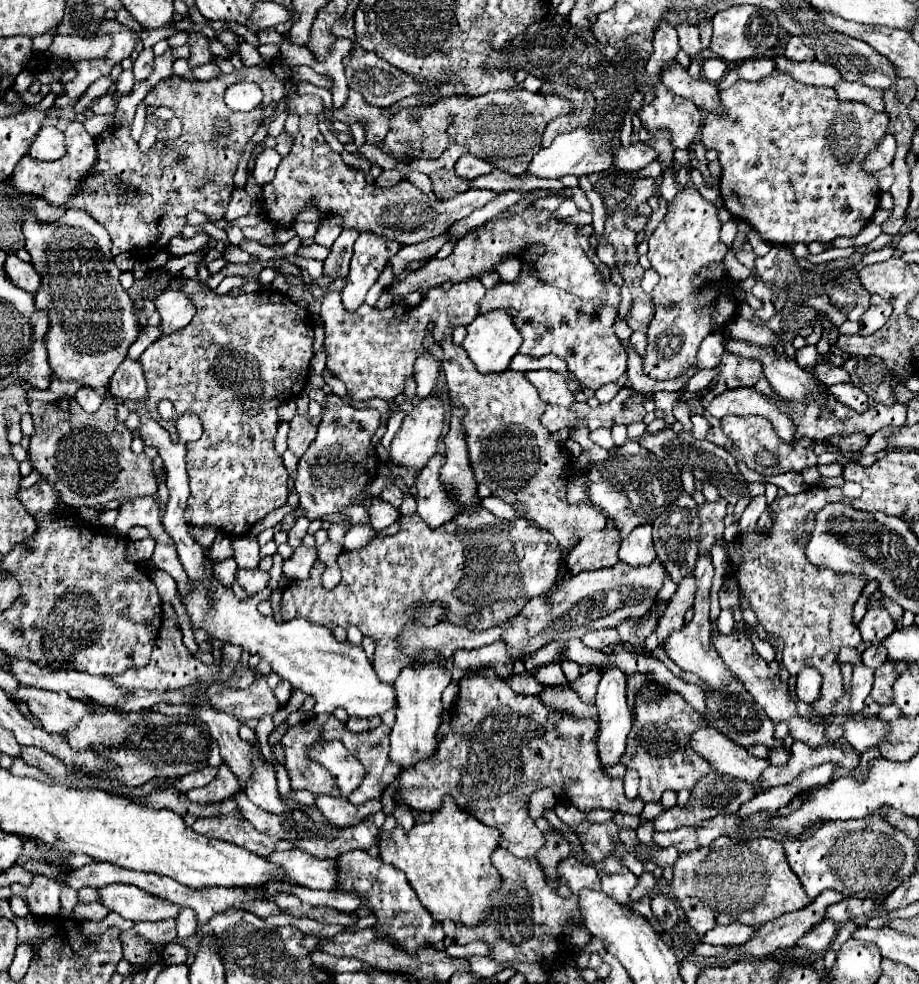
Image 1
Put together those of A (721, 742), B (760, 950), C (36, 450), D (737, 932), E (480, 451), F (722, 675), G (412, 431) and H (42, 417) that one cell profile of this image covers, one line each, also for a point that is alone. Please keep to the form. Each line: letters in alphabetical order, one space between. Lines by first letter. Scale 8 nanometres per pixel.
A
B
C H
D
E
F
G

